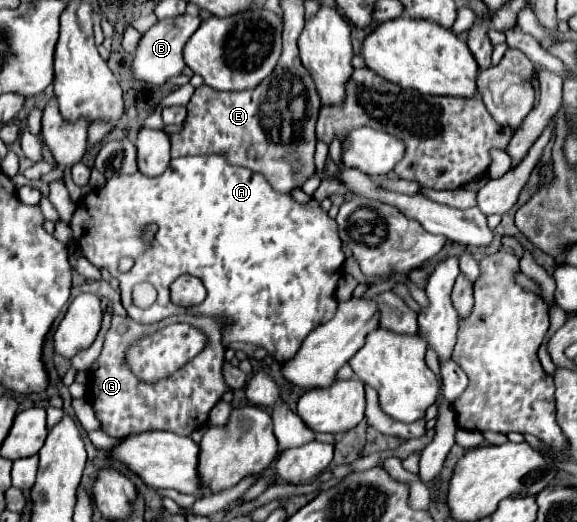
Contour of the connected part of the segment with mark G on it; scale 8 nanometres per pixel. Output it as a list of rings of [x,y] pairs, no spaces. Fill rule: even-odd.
[[[113,315],[111,327],[105,333],[103,351],[91,367],[91,383],[89,383],[89,401],[93,403],[95,413],[101,421],[101,429],[111,437],[125,437],[131,433],[143,433],[153,429],[165,429],[177,435],[189,435],[193,429],[205,427],[211,407],[221,399],[225,391],[229,391],[229,387],[221,377],[223,355],[225,349],[221,345],[221,321],[209,321],[207,317],[193,317],[193,315],[173,315],[155,325],[141,325],[131,317]],[[171,323],[189,323],[201,329],[203,335],[207,337],[205,349],[165,381],[145,385],[133,379],[133,375],[123,365],[123,353],[127,345],[137,337],[149,335]]]

